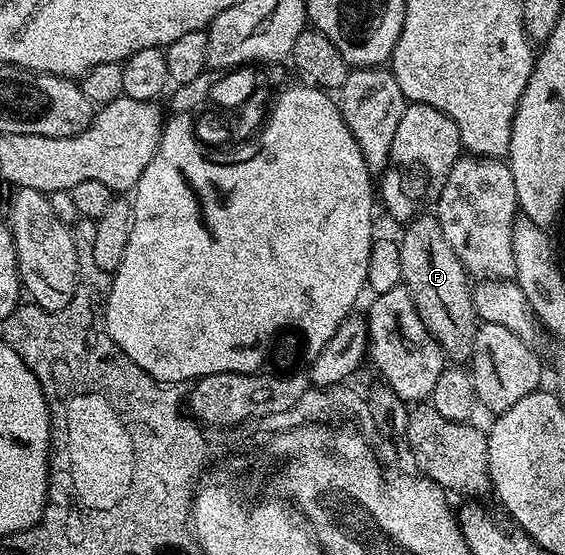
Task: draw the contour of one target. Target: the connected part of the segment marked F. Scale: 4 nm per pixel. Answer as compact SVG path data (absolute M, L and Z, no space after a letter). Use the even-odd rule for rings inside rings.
M422 213L404 224L405 232L399 235L399 265L401 266L401 282L411 293L411 301L423 321L423 325L431 333L431 337L453 361L469 361L473 357L473 342L479 326L479 320L473 304L471 275L459 261L455 249L447 245L447 237L443 237L443 229L439 225L436 214Z

